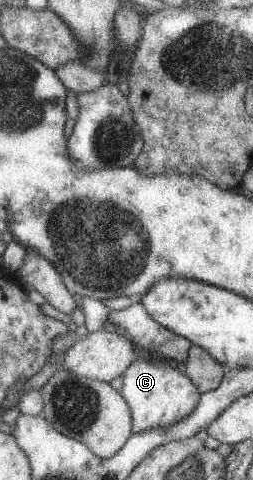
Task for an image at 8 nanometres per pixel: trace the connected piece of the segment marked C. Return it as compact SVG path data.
M137 357L121 375L123 384L120 395L128 404L131 413L132 434L142 433L146 429L164 429L192 413L199 391L186 374L180 373L174 365L162 359Z

